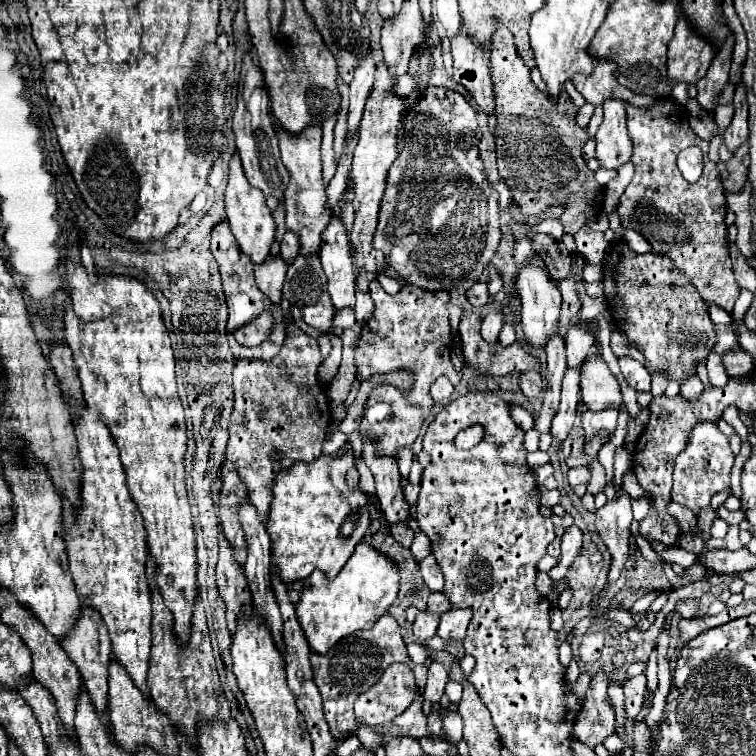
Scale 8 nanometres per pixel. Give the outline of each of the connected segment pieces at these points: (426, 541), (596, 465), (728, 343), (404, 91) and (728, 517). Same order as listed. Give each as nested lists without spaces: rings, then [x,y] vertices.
[[[416,530],[414,532],[414,540],[412,540],[412,546],[410,546],[410,552],[418,558],[418,560],[422,560],[424,556],[428,556],[430,554],[430,538],[422,532],[422,530]]]
[[[590,462],[590,468],[592,468],[594,474],[592,474],[590,482],[588,482],[588,490],[592,494],[598,494],[598,492],[602,492],[606,488],[606,472],[604,472],[600,462]]]
[[[716,326],[716,346],[714,352],[718,354],[726,354],[726,352],[744,352],[744,348],[740,346],[732,326]]]
[[[406,72],[406,74],[396,82],[394,92],[396,92],[396,94],[400,94],[400,96],[410,96],[410,94],[414,92],[414,84],[416,84],[416,82],[418,82],[418,78]]]
[[[721,506],[717,512],[718,516],[725,520],[729,525],[737,525],[745,519],[743,511],[729,511],[725,507]]]

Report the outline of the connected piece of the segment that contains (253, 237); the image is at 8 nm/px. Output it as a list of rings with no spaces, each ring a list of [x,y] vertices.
[[[234,154],[232,160],[230,160],[228,186],[226,186],[226,192],[224,192],[224,202],[226,202],[226,216],[230,220],[232,234],[236,236],[236,240],[240,244],[240,250],[244,254],[248,254],[254,264],[260,264],[270,254],[270,244],[272,244],[274,234],[276,234],[276,224],[274,224],[272,214],[270,214],[270,210],[266,206],[264,192],[260,192],[258,188],[254,188],[246,180],[238,154]]]

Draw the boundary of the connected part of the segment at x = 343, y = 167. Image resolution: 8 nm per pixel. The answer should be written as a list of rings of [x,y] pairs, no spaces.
[[[356,136],[350,142],[346,142],[344,154],[342,154],[342,158],[338,162],[338,168],[336,168],[336,174],[334,174],[332,182],[326,188],[326,194],[328,194],[328,210],[334,208],[334,204],[340,200],[342,192],[346,190],[346,178],[348,178],[348,172],[350,172],[350,162],[352,162],[354,146],[356,146]]]

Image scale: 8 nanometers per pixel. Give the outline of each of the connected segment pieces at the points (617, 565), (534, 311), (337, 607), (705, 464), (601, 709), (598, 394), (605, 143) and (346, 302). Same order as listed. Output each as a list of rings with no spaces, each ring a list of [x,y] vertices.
[[[624,488],[616,490],[616,498],[608,500],[602,508],[596,510],[596,530],[600,532],[604,544],[612,554],[612,566],[608,574],[608,584],[616,582],[624,562],[628,558],[628,538],[632,522],[632,498]]]
[[[534,258],[526,260],[526,264],[520,268],[520,274],[516,278],[516,290],[518,290],[520,302],[522,302],[520,316],[522,316],[524,336],[532,344],[532,348],[540,348],[540,346],[546,344],[548,332],[552,332],[552,328],[558,322],[560,304],[562,304],[560,290],[552,284],[552,278],[548,276],[548,270],[542,266],[542,262],[538,262]]]
[[[366,540],[356,546],[356,552],[350,556],[348,564],[340,570],[334,580],[326,580],[324,572],[316,570],[304,582],[300,602],[296,604],[298,622],[308,638],[312,650],[324,654],[340,638],[356,632],[368,630],[372,624],[386,614],[388,606],[396,600],[400,588],[400,564],[372,548]]]
[[[704,420],[694,424],[688,436],[686,448],[676,456],[674,460],[674,488],[672,488],[672,500],[680,506],[692,510],[696,516],[700,516],[702,510],[710,506],[710,498],[718,492],[724,492],[730,488],[730,470],[734,466],[734,452],[730,450],[728,436],[724,436],[716,422]]]
[[[598,670],[584,698],[584,712],[574,724],[574,736],[590,748],[602,744],[606,736],[614,734],[614,710],[610,704],[604,704],[606,688],[608,674],[604,670]]]
[[[588,356],[584,360],[580,392],[584,406],[590,410],[604,410],[608,406],[618,408],[622,404],[618,380],[600,356]]]
[[[616,98],[604,102],[604,122],[596,132],[596,158],[602,168],[620,168],[630,160],[632,140],[626,128],[626,104]]]
[[[332,216],[322,232],[320,244],[322,268],[328,276],[328,292],[336,310],[354,306],[354,272],[350,260],[350,244],[344,222],[340,216]]]

